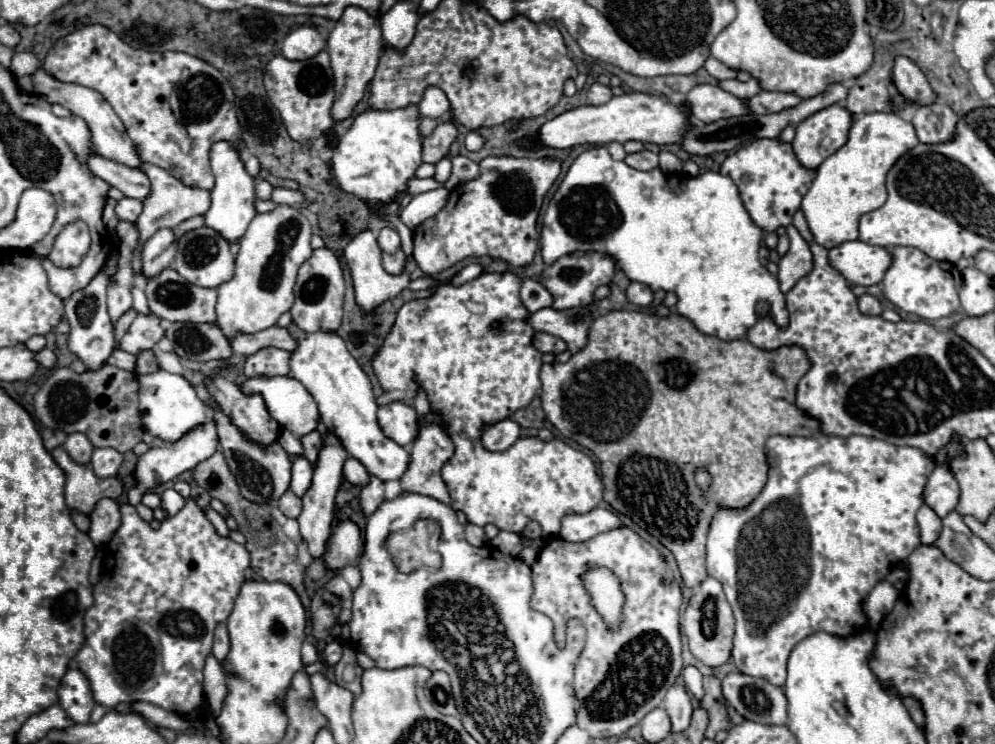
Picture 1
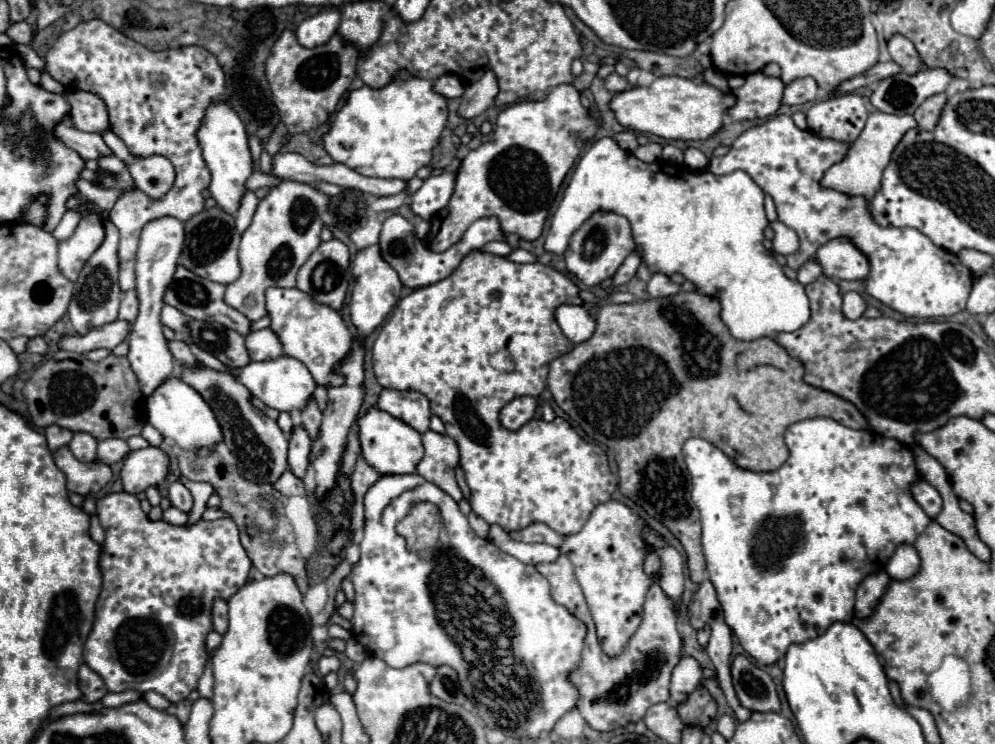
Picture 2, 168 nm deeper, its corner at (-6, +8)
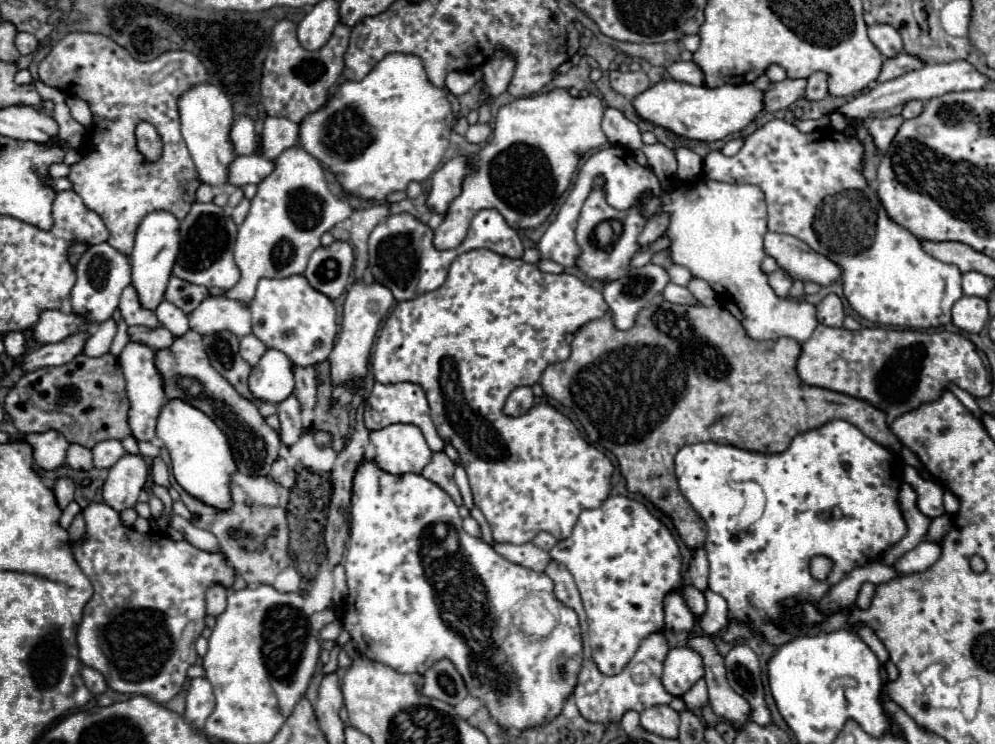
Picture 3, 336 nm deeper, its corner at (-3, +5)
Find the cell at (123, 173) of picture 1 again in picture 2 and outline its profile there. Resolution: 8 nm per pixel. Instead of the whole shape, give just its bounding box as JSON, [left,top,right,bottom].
[54,122,112,160]

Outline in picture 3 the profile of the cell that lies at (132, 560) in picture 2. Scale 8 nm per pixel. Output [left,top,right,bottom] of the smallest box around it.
[73,503,233,703]

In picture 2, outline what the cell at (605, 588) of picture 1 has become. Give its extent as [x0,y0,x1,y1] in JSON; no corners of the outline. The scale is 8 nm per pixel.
[560,500,654,654]

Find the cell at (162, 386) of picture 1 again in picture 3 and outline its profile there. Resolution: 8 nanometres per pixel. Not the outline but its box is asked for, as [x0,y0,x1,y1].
[157,399,237,511]

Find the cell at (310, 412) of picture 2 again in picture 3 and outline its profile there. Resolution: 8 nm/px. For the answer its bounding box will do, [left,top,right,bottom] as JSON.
[293,365,317,409]

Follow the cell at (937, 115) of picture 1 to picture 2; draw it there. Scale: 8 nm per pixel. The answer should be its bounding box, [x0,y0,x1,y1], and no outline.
[914,92,948,130]

